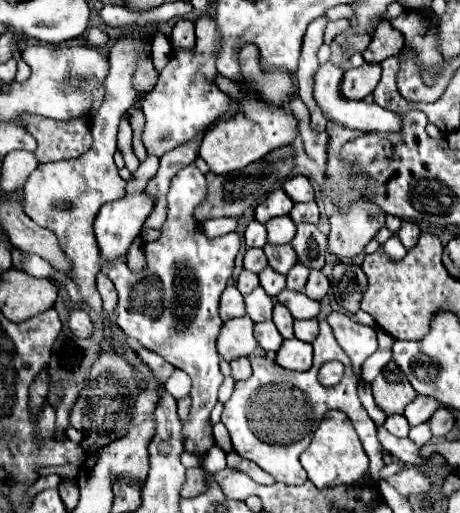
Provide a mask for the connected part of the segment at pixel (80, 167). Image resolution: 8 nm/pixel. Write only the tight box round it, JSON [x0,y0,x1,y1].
[24,31,144,313]

